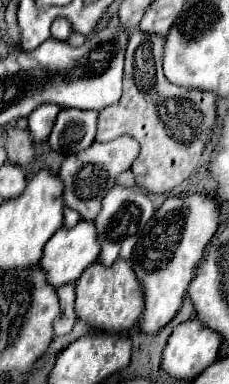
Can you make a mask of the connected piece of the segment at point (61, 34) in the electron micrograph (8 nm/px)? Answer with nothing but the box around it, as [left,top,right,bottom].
[51,17,73,41]

